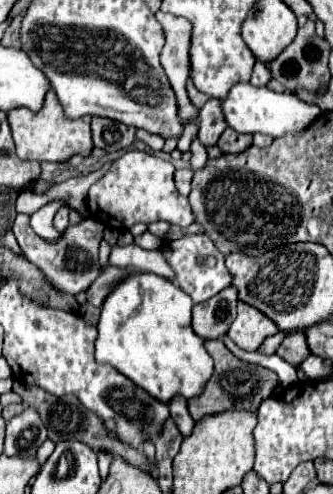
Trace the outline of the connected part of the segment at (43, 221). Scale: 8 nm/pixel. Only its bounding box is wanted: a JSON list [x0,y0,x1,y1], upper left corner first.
[31,201,63,243]

